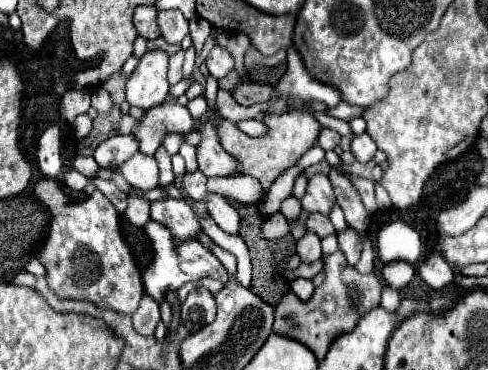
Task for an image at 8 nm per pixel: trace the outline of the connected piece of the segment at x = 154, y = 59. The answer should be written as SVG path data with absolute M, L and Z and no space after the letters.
M147 51L141 57L125 87L125 99L131 107L151 109L167 99L167 59L169 55L163 51Z

